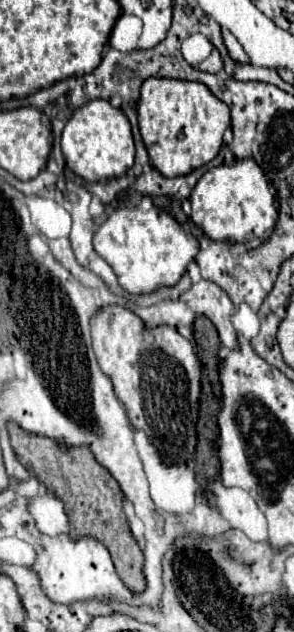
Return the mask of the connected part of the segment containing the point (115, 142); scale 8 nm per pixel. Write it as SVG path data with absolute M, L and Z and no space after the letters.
M105 99L89 101L87 105L79 107L69 123L63 129L61 137L61 151L65 157L67 167L87 183L109 181L125 175L133 167L135 145L131 135L131 125L121 109L115 109Z

